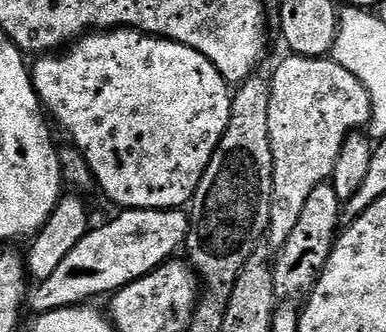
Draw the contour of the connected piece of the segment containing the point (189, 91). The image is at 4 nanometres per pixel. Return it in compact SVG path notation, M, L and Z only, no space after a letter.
M115 27L109 31L83 34L73 40L62 54L46 53L35 58L38 60L30 67L30 79L34 82L34 92L48 112L49 118L55 124L58 122L70 134L69 142L77 147L84 161L88 161L97 190L102 190L112 202L119 203L117 206L122 209L172 211L185 208L200 185L200 177L204 177L204 169L208 169L208 161L212 161L216 145L220 145L224 137L224 129L228 129L228 117L232 109L232 87L216 69L216 65L212 65L212 61L208 61L204 53L196 53L196 49L188 45L180 45L161 35L147 35L145 31L135 31L133 27Z

